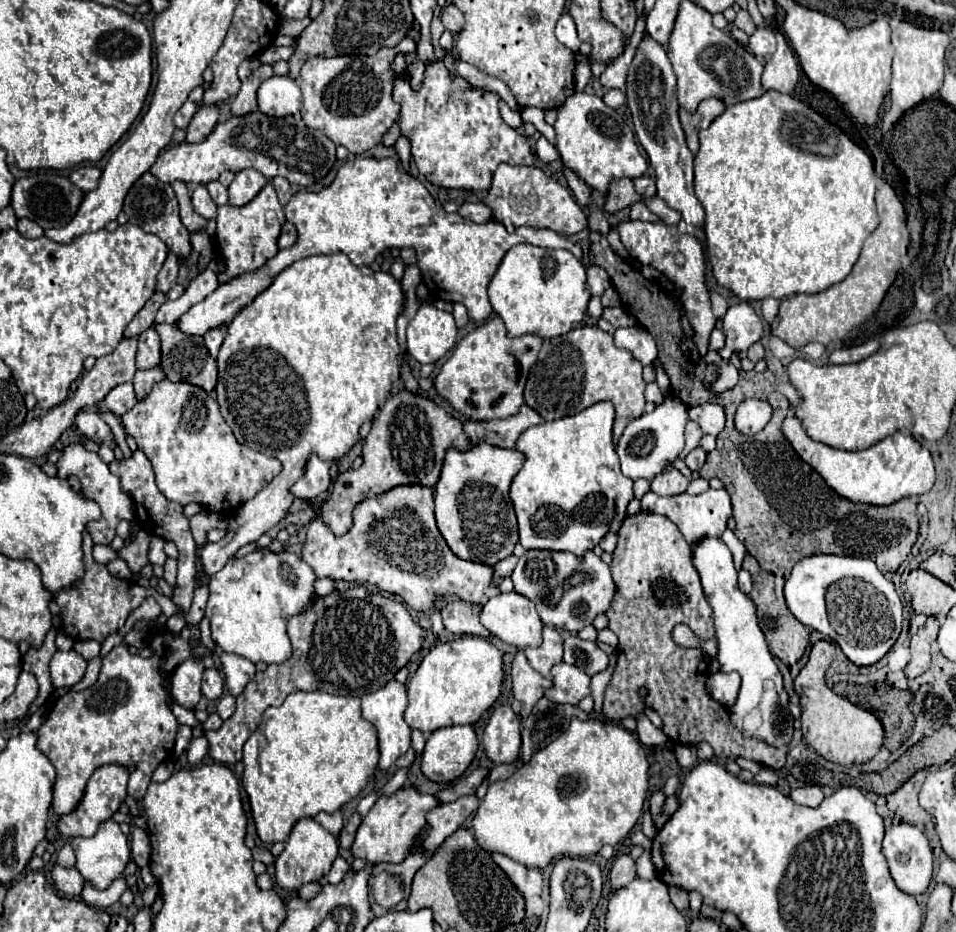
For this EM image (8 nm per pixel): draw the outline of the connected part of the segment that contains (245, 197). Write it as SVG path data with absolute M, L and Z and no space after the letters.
M245 169L239 171L229 185L229 203L231 205L247 205L267 183L267 179L257 169Z

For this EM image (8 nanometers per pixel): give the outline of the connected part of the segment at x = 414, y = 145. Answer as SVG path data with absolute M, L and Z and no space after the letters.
M441 61L425 65L421 89L413 89L409 79L395 77L393 101L401 105L401 135L411 143L411 155L419 173L445 189L489 189L499 163L533 165L535 155L527 137L511 129L499 115L497 93L473 87L463 77L453 77Z

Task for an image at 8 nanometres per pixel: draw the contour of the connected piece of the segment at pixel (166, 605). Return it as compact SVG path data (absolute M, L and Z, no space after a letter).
M85 531L83 533L83 561L85 561L85 567L87 569L87 577L83 577L83 581L75 587L75 589L67 589L67 591L61 591L57 593L55 601L59 603L61 608L61 619L63 629L69 637L77 639L77 641L83 641L83 639L95 639L99 643L105 641L105 637L117 629L123 627L123 623L127 621L129 613L141 605L141 601L147 597L147 595L153 595L157 599L157 603L161 605L165 617L171 617L171 615L177 615L181 611L181 607L177 607L169 597L157 593L155 589L145 589L141 585L137 585L135 581L127 581L127 579L117 579L113 577L105 565L97 563L91 555L93 551L93 541L91 541L91 535Z

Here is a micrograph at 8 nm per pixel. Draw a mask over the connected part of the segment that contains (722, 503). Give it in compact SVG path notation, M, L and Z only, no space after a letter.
M707 489L701 495L679 493L679 495L669 495L669 497L661 497L661 495L649 491L641 499L641 509L649 511L649 513L659 513L659 515L671 519L679 527L679 531L683 533L687 543L693 545L695 541L699 541L705 535L721 537L721 533L727 529L727 519L731 515L731 501L729 501L729 493L725 489Z

